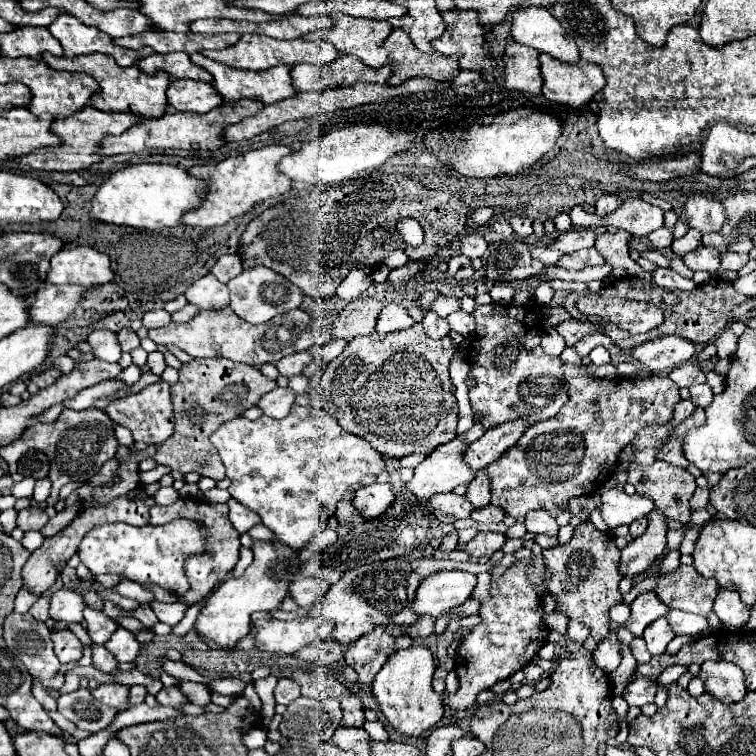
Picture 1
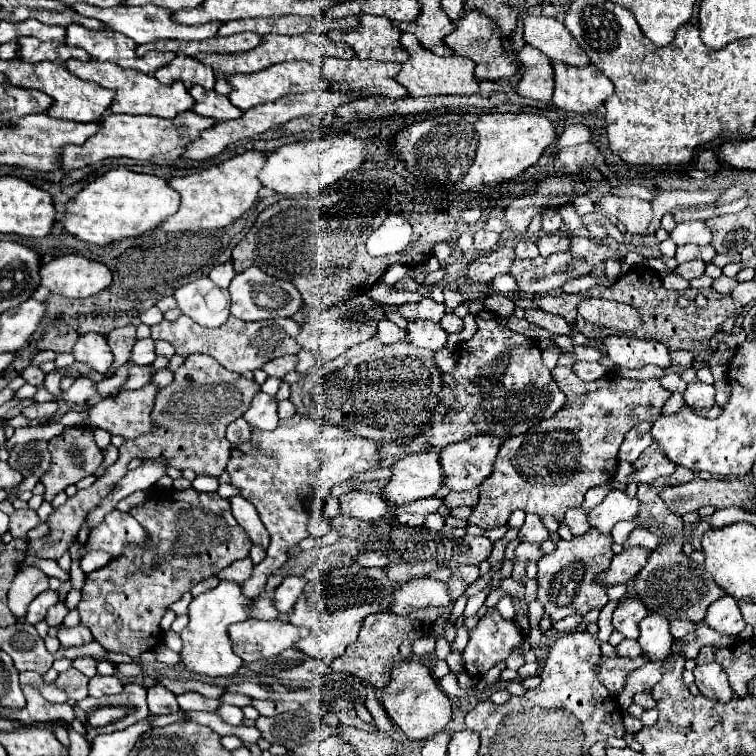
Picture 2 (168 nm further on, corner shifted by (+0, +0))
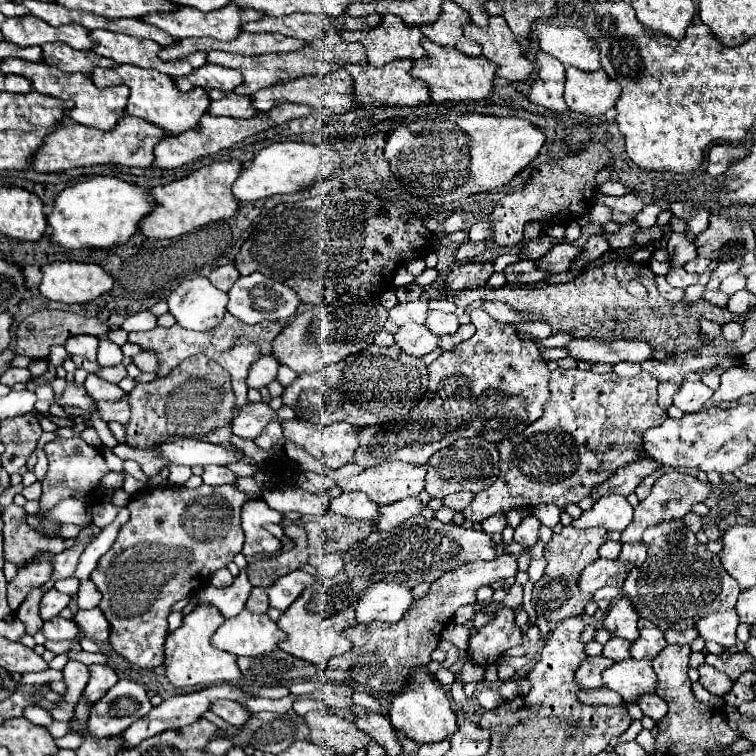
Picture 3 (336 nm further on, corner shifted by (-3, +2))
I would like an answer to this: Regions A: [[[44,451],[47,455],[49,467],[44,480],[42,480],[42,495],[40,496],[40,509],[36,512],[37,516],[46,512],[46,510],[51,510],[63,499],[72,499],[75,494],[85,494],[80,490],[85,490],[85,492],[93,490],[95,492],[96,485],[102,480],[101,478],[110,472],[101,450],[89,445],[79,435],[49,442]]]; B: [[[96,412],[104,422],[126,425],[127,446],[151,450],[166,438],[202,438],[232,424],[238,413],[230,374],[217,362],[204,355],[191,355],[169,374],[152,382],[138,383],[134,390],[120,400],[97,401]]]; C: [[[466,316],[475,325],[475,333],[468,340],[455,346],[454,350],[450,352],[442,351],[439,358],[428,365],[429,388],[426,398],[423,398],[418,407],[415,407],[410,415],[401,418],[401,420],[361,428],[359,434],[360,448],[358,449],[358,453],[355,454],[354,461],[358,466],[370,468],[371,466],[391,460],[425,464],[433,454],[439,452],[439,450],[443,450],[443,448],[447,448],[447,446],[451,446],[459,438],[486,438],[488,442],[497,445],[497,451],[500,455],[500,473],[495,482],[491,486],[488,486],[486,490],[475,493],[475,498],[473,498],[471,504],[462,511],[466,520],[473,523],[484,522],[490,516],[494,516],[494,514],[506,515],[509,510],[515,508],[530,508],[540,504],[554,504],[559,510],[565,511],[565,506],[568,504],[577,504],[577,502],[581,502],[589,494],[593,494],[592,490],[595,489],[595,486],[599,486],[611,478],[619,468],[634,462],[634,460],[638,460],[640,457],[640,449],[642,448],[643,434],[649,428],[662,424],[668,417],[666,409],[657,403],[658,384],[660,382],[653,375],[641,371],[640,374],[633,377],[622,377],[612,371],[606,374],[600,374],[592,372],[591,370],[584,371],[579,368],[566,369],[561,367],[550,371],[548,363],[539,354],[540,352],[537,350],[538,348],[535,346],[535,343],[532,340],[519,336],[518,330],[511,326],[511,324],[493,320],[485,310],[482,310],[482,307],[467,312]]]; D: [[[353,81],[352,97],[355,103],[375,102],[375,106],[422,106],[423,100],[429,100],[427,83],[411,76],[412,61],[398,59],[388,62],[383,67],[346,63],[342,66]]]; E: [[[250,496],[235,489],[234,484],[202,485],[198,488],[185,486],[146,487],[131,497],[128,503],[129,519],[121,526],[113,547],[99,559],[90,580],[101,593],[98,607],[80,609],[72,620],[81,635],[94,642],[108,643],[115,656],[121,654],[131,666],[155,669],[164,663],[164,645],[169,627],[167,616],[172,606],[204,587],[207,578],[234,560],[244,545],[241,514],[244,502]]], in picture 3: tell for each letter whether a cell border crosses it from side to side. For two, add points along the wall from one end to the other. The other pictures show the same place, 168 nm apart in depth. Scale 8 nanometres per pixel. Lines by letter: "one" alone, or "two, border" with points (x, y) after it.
A: one
B: two, border (128, 393), (130, 413), (126, 424)
C: two, border (551, 371), (547, 382), (550, 399), (540, 416), (520, 432), (503, 438), (496, 444)
D: one
E: two, border (98, 606), (109, 626), (107, 641)

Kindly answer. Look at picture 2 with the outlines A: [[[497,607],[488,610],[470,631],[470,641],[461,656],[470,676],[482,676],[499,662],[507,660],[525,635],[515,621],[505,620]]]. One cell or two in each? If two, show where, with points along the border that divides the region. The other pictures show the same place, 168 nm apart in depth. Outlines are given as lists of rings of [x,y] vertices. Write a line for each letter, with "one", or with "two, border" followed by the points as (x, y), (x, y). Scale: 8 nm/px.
A: one

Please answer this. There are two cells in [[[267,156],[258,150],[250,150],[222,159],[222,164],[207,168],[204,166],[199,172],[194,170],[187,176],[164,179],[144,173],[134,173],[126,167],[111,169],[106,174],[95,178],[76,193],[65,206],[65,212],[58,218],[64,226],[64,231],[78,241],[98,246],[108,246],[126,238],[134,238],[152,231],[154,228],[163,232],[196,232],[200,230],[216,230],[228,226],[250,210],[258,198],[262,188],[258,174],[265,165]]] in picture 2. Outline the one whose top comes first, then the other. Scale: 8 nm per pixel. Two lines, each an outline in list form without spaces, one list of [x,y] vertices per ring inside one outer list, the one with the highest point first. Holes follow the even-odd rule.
[[[250,150],[234,158],[224,158],[218,166],[204,166],[199,172],[194,170],[187,176],[168,178],[168,186],[180,195],[180,204],[175,214],[157,226],[158,229],[174,233],[216,230],[228,226],[250,210],[256,202],[262,188],[258,174],[266,160],[265,153]]]
[[[126,167],[111,169],[95,178],[76,193],[58,218],[64,231],[78,241],[98,246],[108,246],[126,238],[134,238],[157,228],[175,214],[180,195],[167,184],[167,179],[134,173]]]

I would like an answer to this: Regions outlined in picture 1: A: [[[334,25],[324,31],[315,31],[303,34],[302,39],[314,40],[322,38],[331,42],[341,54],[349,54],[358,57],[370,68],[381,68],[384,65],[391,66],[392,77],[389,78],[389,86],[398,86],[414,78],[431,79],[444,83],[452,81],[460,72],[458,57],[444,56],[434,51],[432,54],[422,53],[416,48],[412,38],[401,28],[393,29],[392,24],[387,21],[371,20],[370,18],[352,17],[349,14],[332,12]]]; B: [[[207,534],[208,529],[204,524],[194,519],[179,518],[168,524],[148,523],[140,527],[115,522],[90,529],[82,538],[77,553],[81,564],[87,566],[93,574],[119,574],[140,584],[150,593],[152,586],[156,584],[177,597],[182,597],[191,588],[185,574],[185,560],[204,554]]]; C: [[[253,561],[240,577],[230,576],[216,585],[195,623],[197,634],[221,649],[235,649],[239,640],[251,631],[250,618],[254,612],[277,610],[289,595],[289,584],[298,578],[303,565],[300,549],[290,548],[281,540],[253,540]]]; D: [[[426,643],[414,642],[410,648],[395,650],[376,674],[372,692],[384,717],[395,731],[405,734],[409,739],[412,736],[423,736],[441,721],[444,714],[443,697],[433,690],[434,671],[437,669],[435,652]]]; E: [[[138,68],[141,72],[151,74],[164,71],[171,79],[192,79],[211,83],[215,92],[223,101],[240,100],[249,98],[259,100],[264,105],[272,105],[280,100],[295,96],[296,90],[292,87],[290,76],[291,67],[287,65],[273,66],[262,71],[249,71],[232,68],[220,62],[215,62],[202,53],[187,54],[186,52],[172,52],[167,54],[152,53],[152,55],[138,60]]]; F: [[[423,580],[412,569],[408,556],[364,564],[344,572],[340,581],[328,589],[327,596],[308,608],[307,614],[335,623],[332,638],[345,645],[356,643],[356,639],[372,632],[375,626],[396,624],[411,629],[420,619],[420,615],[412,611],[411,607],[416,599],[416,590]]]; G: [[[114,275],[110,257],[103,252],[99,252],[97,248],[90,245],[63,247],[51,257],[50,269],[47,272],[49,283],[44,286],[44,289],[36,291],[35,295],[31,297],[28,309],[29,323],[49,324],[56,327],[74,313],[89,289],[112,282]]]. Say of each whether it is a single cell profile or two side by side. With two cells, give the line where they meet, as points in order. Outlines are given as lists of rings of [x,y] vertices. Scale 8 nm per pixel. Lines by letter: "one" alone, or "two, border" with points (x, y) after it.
A: two, border (393, 29), (382, 43), (387, 52), (389, 64)
B: one
C: one
D: one
E: two, border (189, 55), (189, 59), (194, 64), (203, 67), (212, 77), (211, 83)
F: one
G: two, border (49, 283), (75, 283), (88, 289)

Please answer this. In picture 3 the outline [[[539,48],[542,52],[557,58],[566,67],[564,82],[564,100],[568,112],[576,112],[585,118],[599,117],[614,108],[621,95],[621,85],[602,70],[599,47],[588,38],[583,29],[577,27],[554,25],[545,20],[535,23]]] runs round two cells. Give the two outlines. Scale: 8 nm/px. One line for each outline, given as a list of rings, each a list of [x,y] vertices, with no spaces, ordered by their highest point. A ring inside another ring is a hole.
[[[545,20],[536,22],[535,27],[539,37],[540,50],[557,58],[564,67],[578,68],[583,72],[596,72],[596,70],[602,69],[599,47],[588,38],[583,29],[554,25],[554,23],[547,23]]]
[[[566,67],[564,100],[568,112],[576,112],[585,118],[599,117],[614,108],[621,95],[621,85],[604,70],[583,72],[578,68]]]

